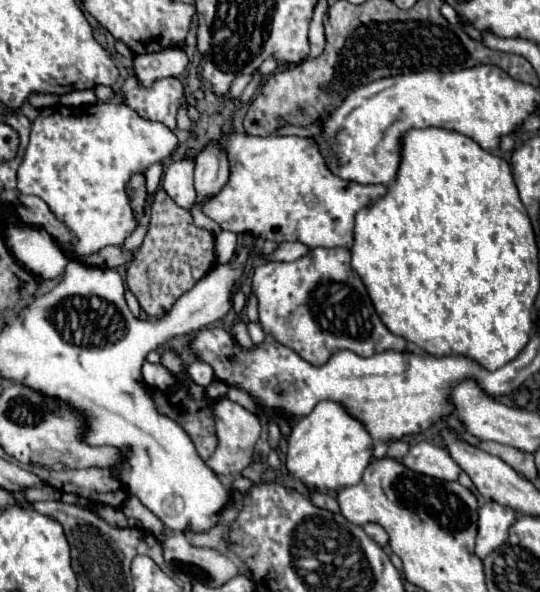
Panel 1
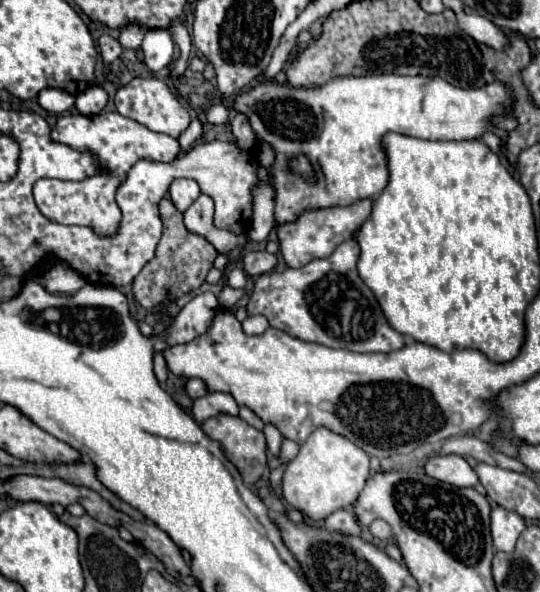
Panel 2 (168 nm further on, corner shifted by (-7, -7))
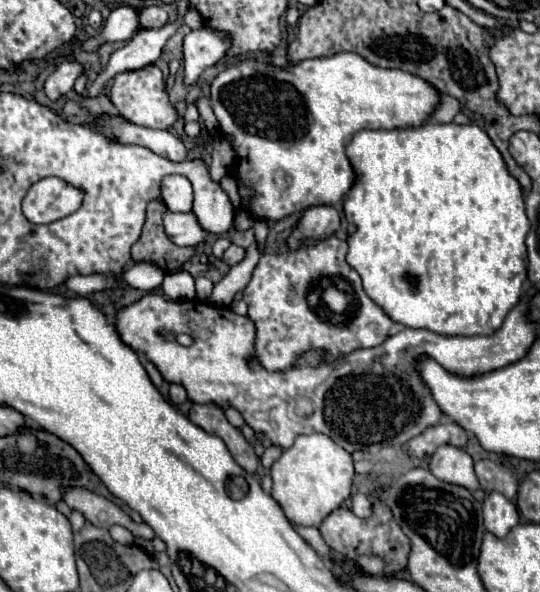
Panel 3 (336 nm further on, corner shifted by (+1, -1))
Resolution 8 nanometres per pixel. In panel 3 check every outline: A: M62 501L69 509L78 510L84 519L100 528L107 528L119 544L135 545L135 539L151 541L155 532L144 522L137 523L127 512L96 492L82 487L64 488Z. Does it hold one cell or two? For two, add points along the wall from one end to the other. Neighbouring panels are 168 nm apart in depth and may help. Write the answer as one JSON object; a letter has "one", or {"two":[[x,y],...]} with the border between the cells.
{"A":{"two":[[109,529],[114,524],[119,524],[135,538]]}}

